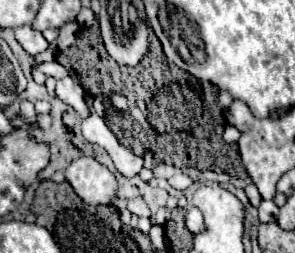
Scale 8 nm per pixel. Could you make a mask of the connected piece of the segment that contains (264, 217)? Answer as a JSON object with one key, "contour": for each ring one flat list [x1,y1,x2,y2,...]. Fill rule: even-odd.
{"contour":[[263,200,258,207,259,220,262,223,276,222,277,212,279,212,279,207,273,200]]}

